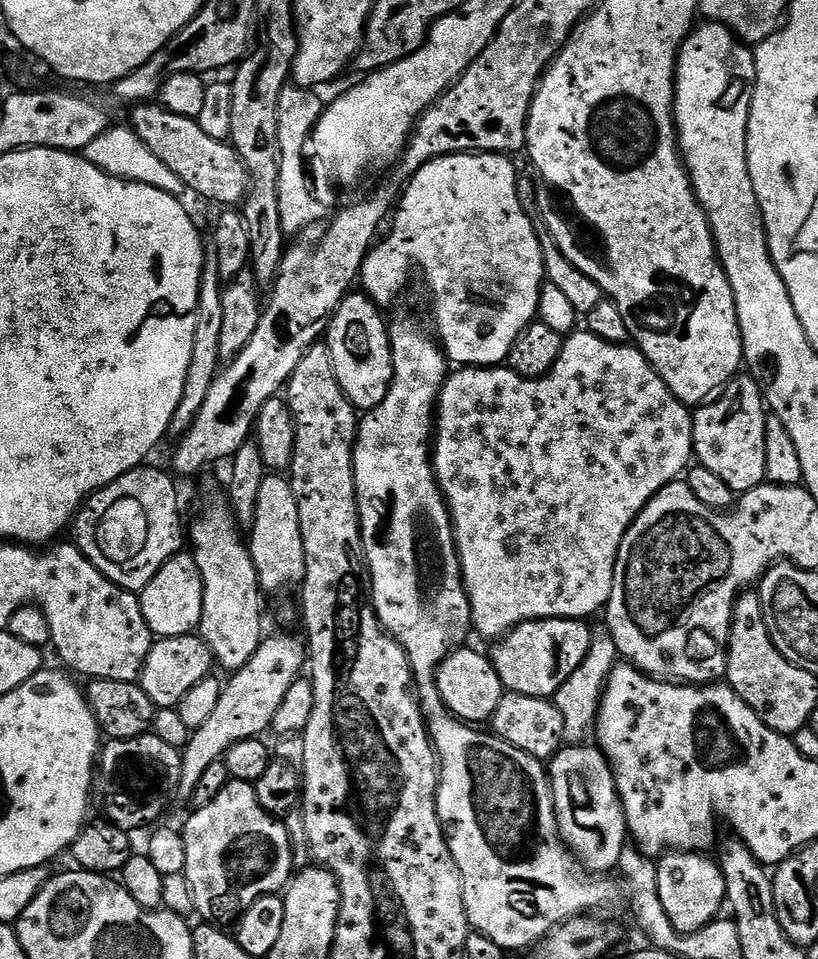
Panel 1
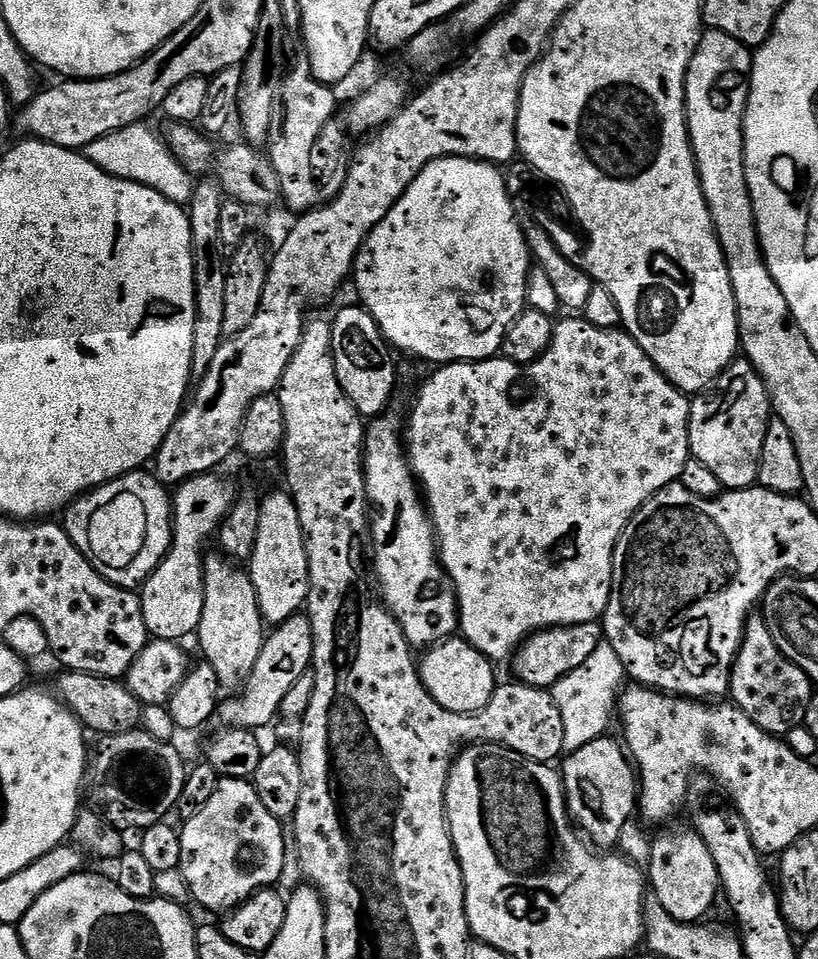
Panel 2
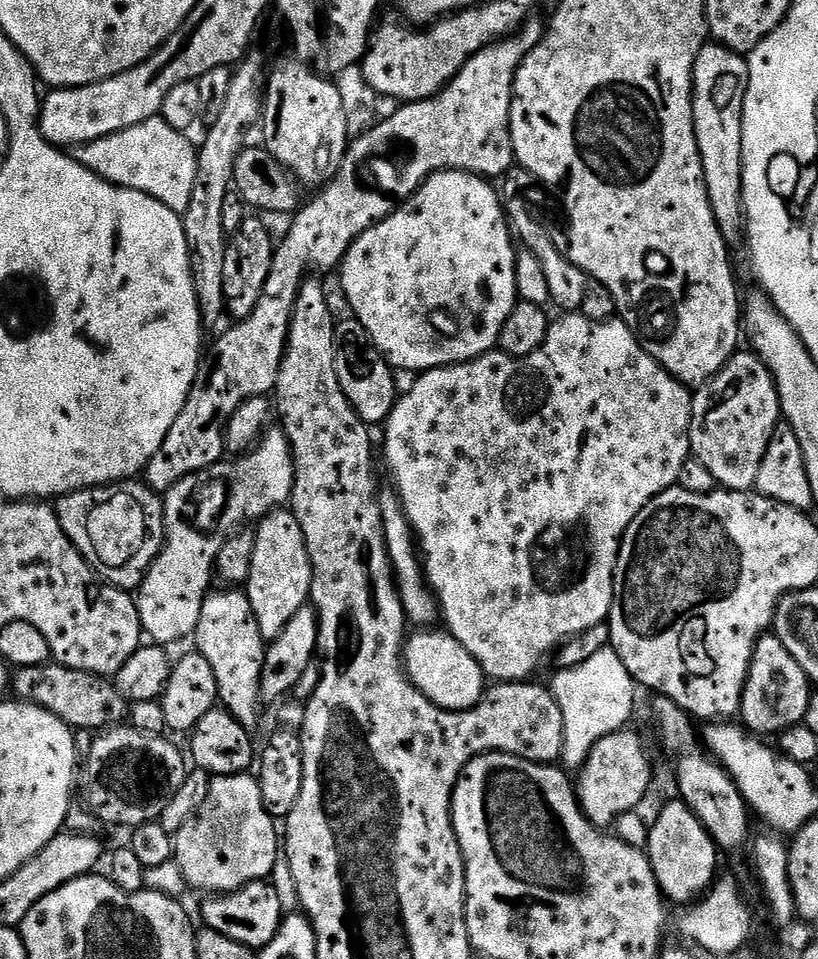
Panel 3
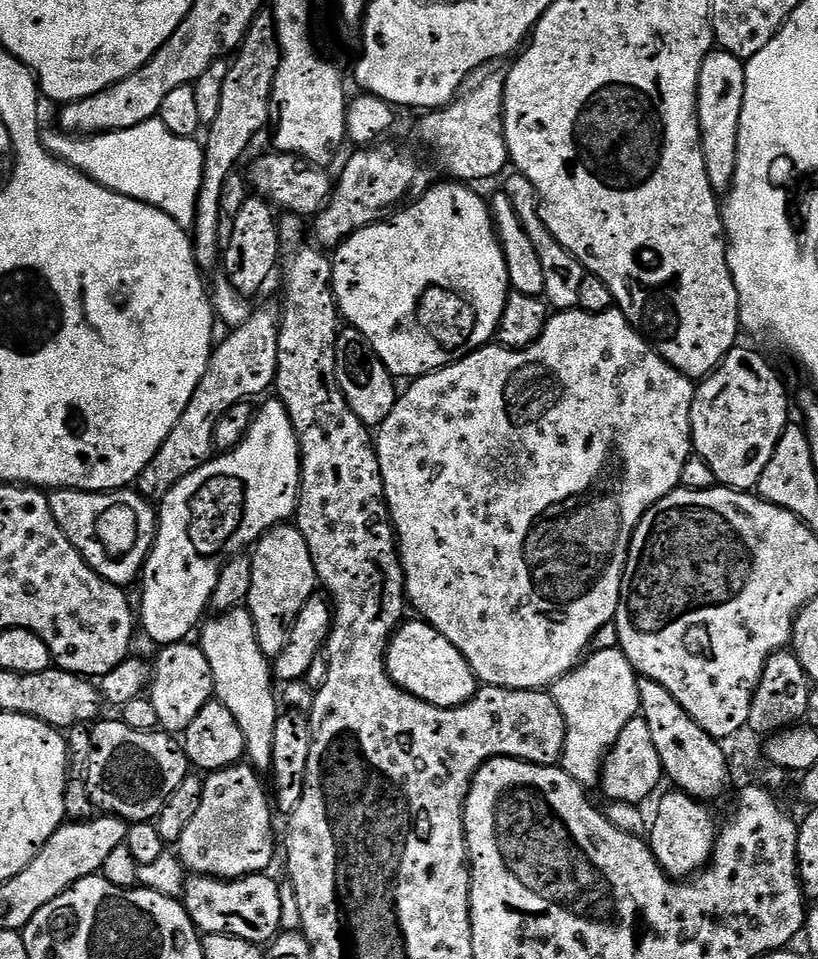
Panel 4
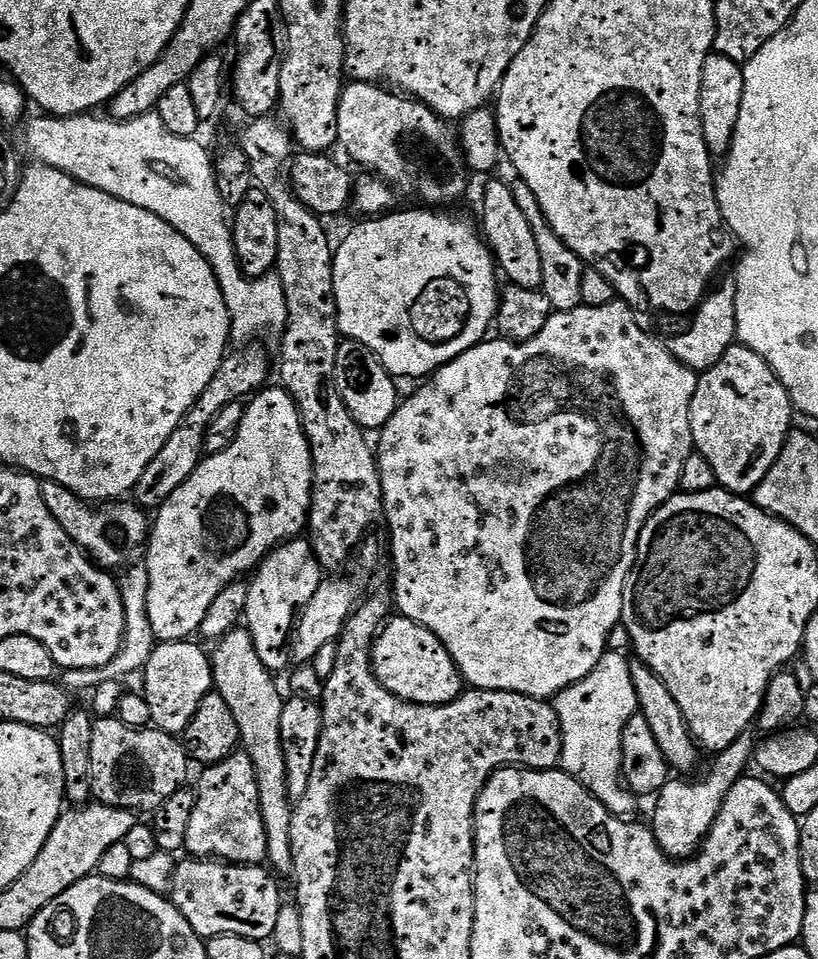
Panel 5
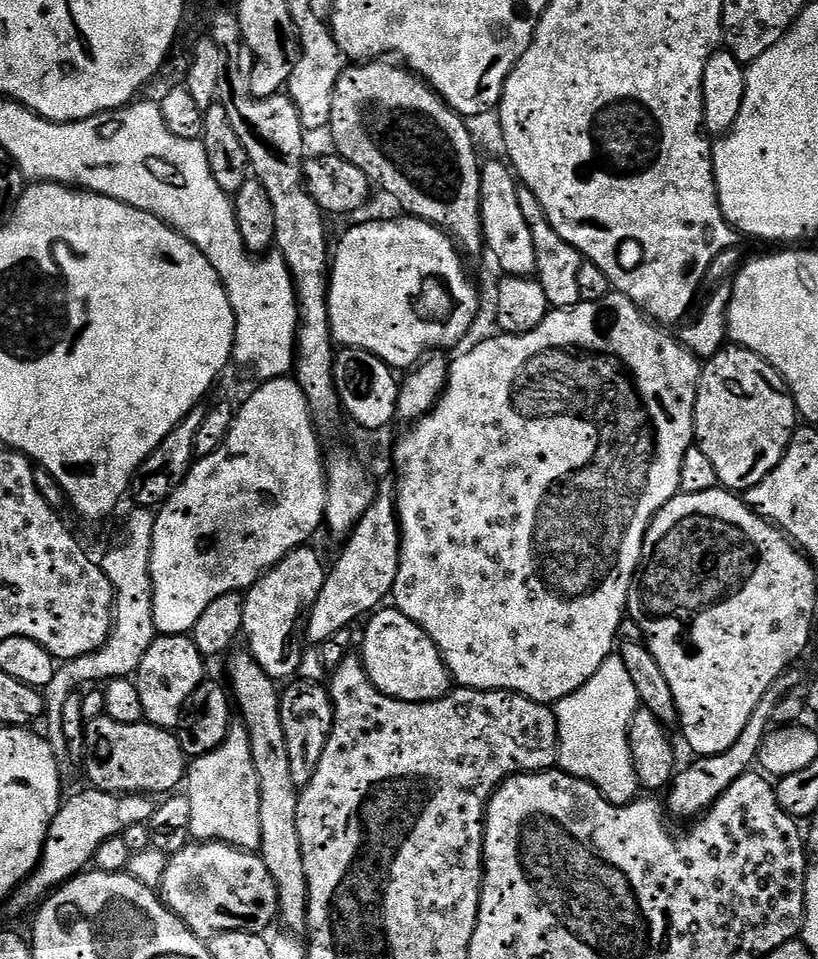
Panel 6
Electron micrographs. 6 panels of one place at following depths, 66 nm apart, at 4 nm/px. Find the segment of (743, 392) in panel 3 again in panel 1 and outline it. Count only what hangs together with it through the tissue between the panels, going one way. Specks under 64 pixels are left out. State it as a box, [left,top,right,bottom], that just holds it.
[692,374,769,494]

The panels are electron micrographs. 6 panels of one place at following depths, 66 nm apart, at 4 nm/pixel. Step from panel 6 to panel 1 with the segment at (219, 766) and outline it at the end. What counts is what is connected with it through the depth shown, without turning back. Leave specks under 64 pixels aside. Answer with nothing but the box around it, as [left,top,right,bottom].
[182,779,294,926]

